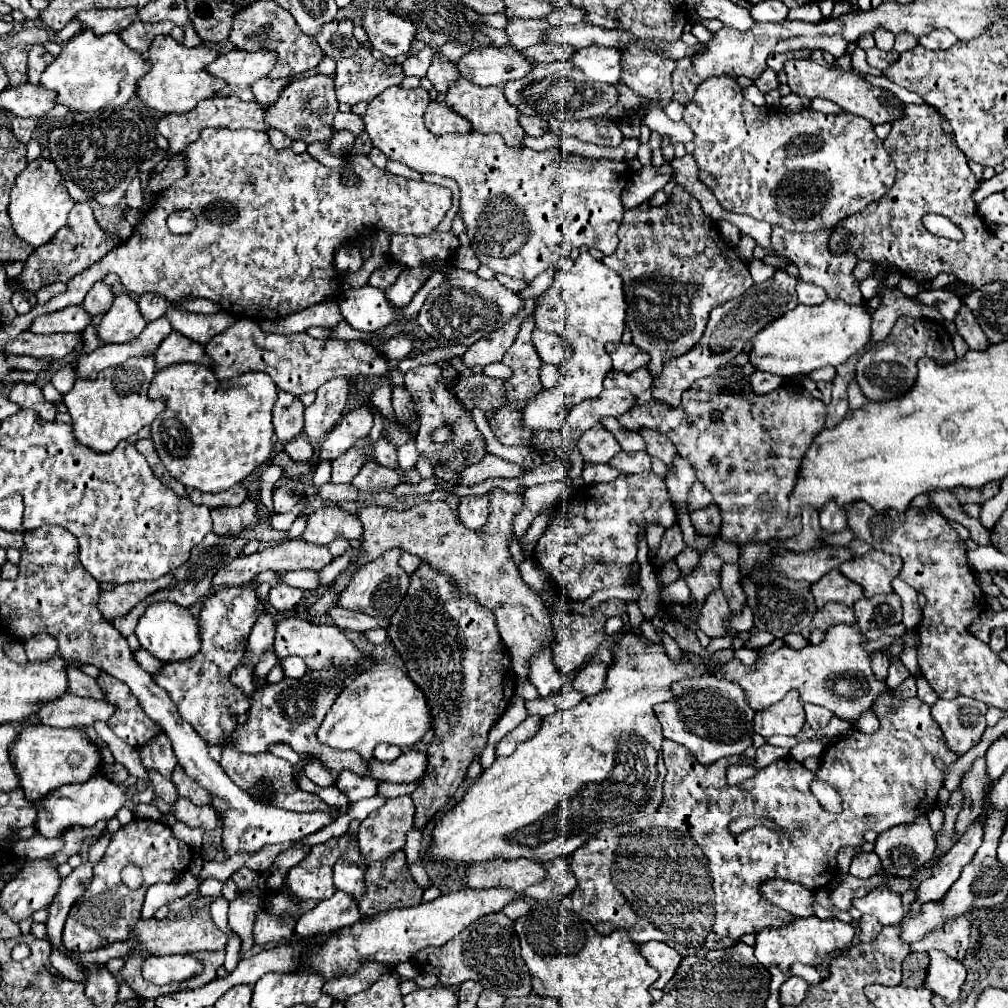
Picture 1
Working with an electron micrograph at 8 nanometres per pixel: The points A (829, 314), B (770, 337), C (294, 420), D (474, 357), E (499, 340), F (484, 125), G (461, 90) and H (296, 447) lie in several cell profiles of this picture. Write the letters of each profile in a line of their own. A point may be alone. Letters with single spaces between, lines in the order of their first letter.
A B
C
D E
F G
H

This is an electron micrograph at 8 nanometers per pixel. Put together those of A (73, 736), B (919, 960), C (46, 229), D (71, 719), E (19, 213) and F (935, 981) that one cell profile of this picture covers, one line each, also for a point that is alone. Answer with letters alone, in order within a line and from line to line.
A
B
C E
D
F

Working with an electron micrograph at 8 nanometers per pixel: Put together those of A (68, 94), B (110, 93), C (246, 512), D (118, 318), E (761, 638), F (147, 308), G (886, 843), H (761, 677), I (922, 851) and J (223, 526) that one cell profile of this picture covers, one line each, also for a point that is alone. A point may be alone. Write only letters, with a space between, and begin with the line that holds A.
A B
C J
D
E
F
G I
H

